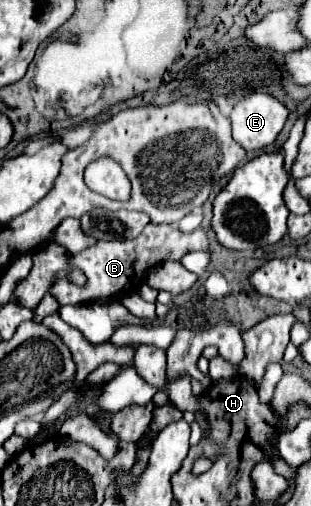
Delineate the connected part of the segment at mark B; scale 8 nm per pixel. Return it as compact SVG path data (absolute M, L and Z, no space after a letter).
M149 223L137 239L97 241L95 245L75 255L69 255L69 265L87 275L87 285L77 287L69 281L67 271L59 271L49 287L49 293L59 301L59 305L91 303L99 299L99 295L115 295L115 291L119 291L119 295L129 295L139 289L139 285L145 281L151 267L171 261L171 259L179 261L183 255L191 251L209 251L209 239L201 227L197 227L193 233L183 233L177 225Z

